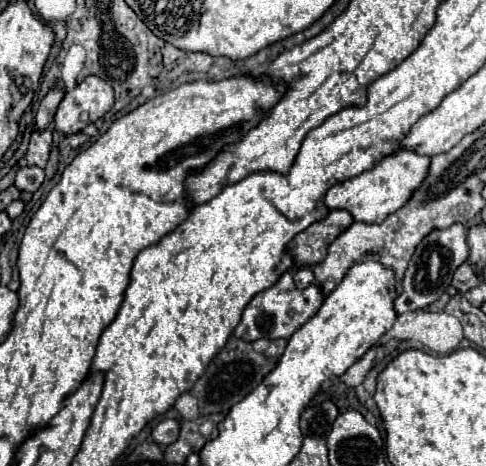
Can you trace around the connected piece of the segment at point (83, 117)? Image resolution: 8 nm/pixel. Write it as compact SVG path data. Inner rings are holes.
M88 76L74 90L66 92L54 116L54 128L64 134L82 132L82 128L102 118L112 104L114 90L110 84L98 76Z

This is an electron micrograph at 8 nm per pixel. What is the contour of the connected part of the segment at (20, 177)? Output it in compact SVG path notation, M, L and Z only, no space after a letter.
M24 166L16 172L16 188L36 192L44 180L44 170L40 166Z

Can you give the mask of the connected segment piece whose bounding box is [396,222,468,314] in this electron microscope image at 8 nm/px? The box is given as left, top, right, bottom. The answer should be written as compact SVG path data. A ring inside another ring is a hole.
M456 222L450 228L430 232L418 244L418 248L416 248L408 268L406 268L406 274L402 280L402 290L400 290L400 296L396 300L398 314L426 308L428 304L436 302L450 286L450 280L452 280L452 274L456 272L456 268L460 264L464 264L466 260L468 260L468 244L466 244L466 228L462 224Z

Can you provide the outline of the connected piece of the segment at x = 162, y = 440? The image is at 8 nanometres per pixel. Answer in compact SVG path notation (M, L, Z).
M162 420L154 430L152 430L152 438L156 444L162 444L162 446L168 446L172 444L174 440L178 440L178 434L180 434L180 424L178 420Z

